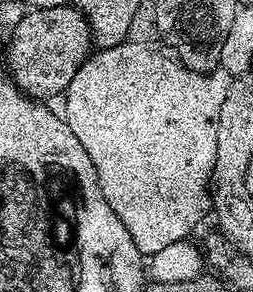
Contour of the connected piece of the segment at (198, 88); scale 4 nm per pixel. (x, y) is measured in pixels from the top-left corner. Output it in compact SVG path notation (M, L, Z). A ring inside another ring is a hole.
M136 39L94 52L75 71L75 79L71 79L63 94L65 122L75 131L75 139L79 139L83 151L91 155L107 203L123 219L143 255L152 255L176 241L186 240L205 213L207 217L210 212L219 111L223 99L227 99L231 80L226 69L218 67L212 73L196 73L165 53L140 45Z

